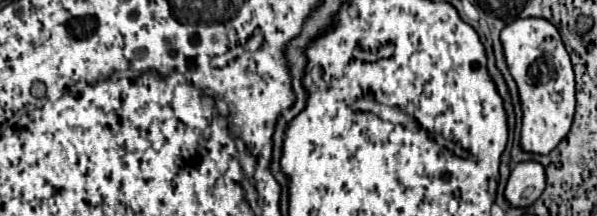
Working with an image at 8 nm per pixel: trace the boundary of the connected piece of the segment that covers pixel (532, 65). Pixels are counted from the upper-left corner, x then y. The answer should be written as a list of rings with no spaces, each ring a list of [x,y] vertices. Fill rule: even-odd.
[[[543,18],[515,20],[501,30],[501,44],[507,68],[517,82],[523,110],[521,150],[549,154],[569,132],[575,114],[575,76],[569,54],[557,28]]]

